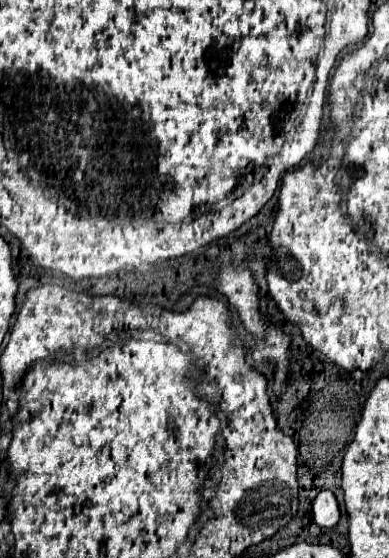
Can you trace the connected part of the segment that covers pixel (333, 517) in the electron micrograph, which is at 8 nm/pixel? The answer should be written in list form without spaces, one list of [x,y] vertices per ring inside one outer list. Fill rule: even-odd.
[[[325,489],[315,497],[313,517],[315,517],[315,523],[323,529],[331,529],[331,527],[337,525],[337,521],[341,517],[341,511],[339,511],[339,503],[337,503],[335,493]]]

